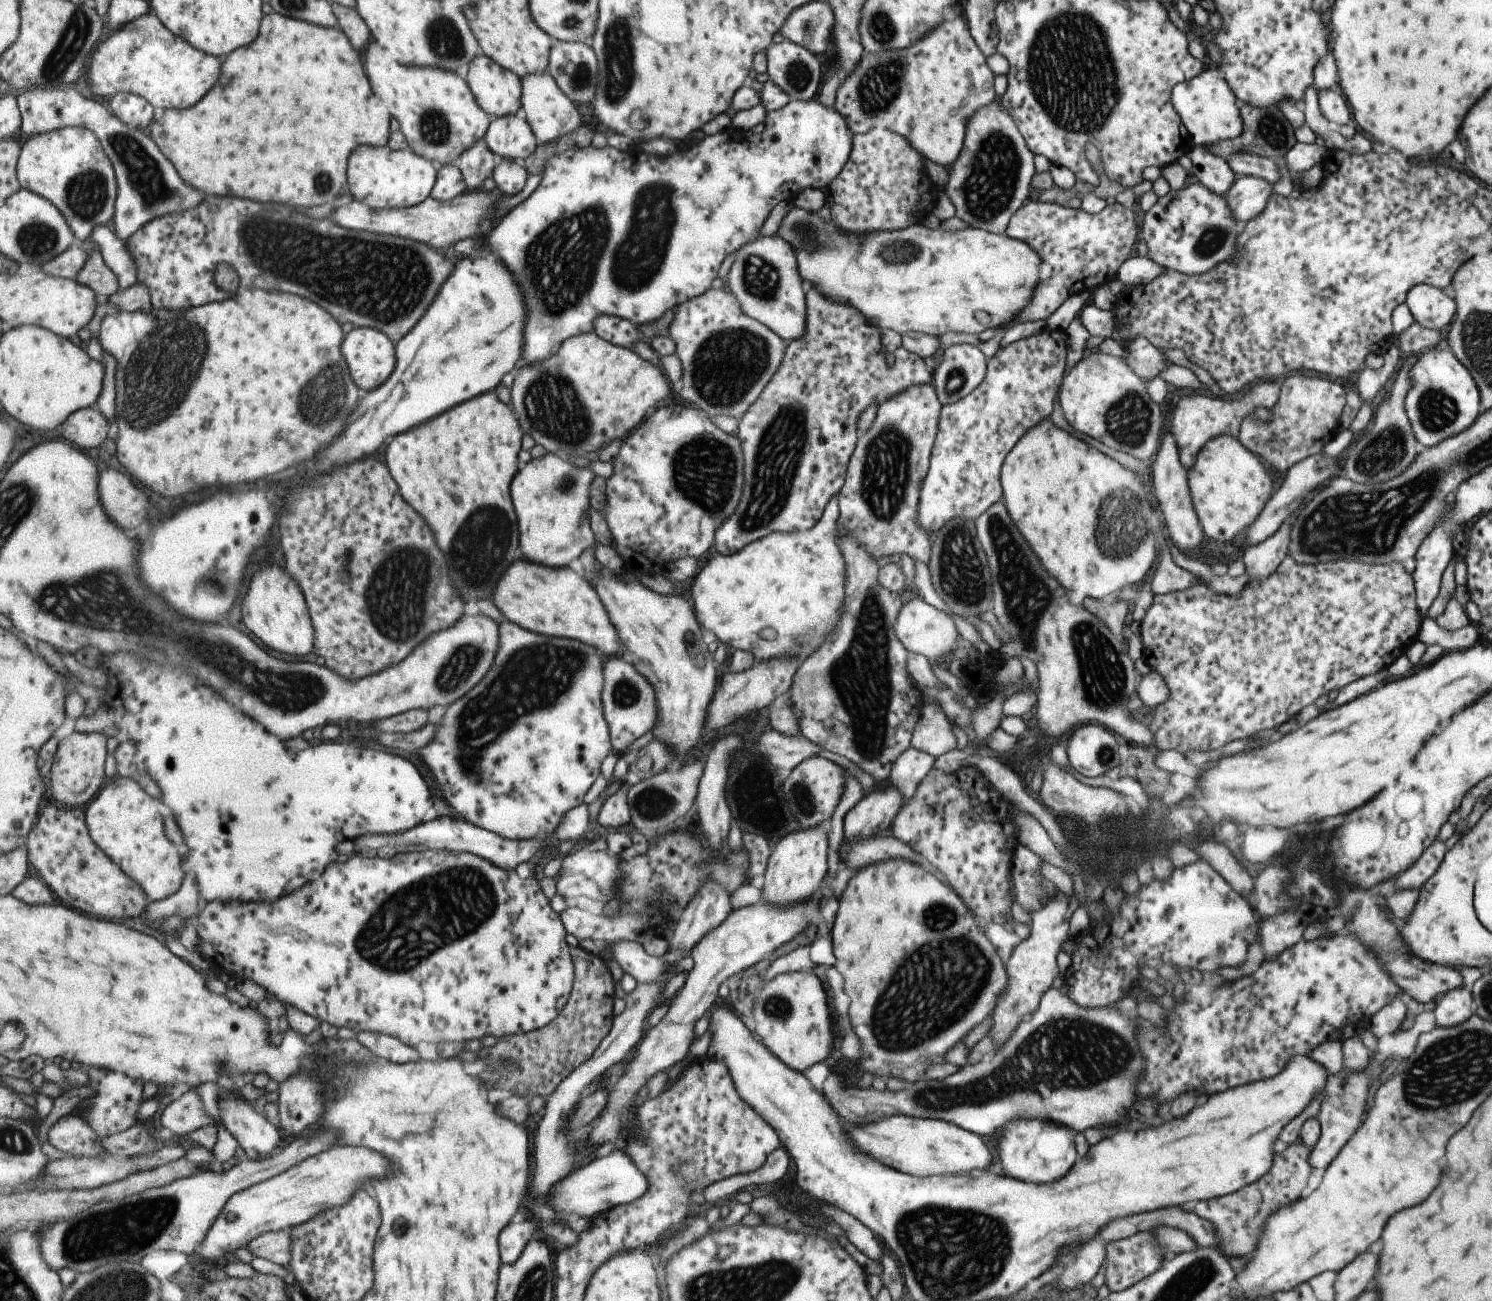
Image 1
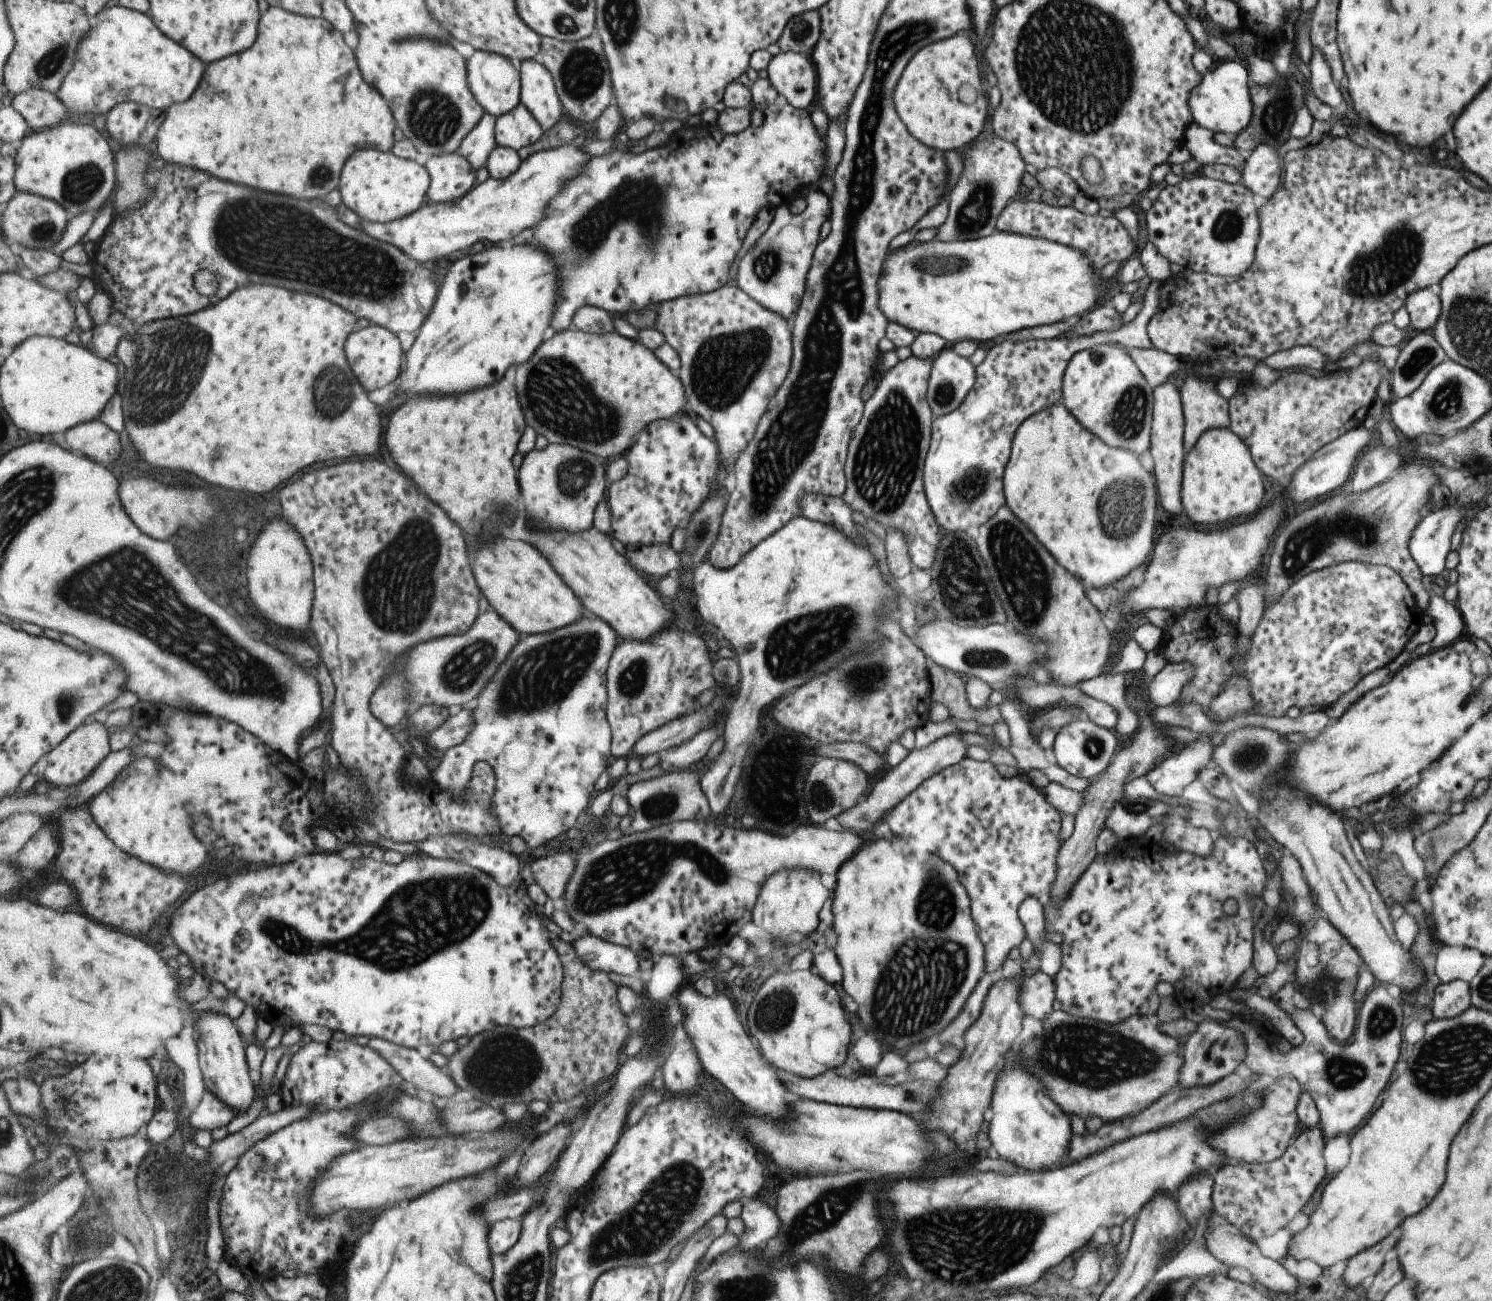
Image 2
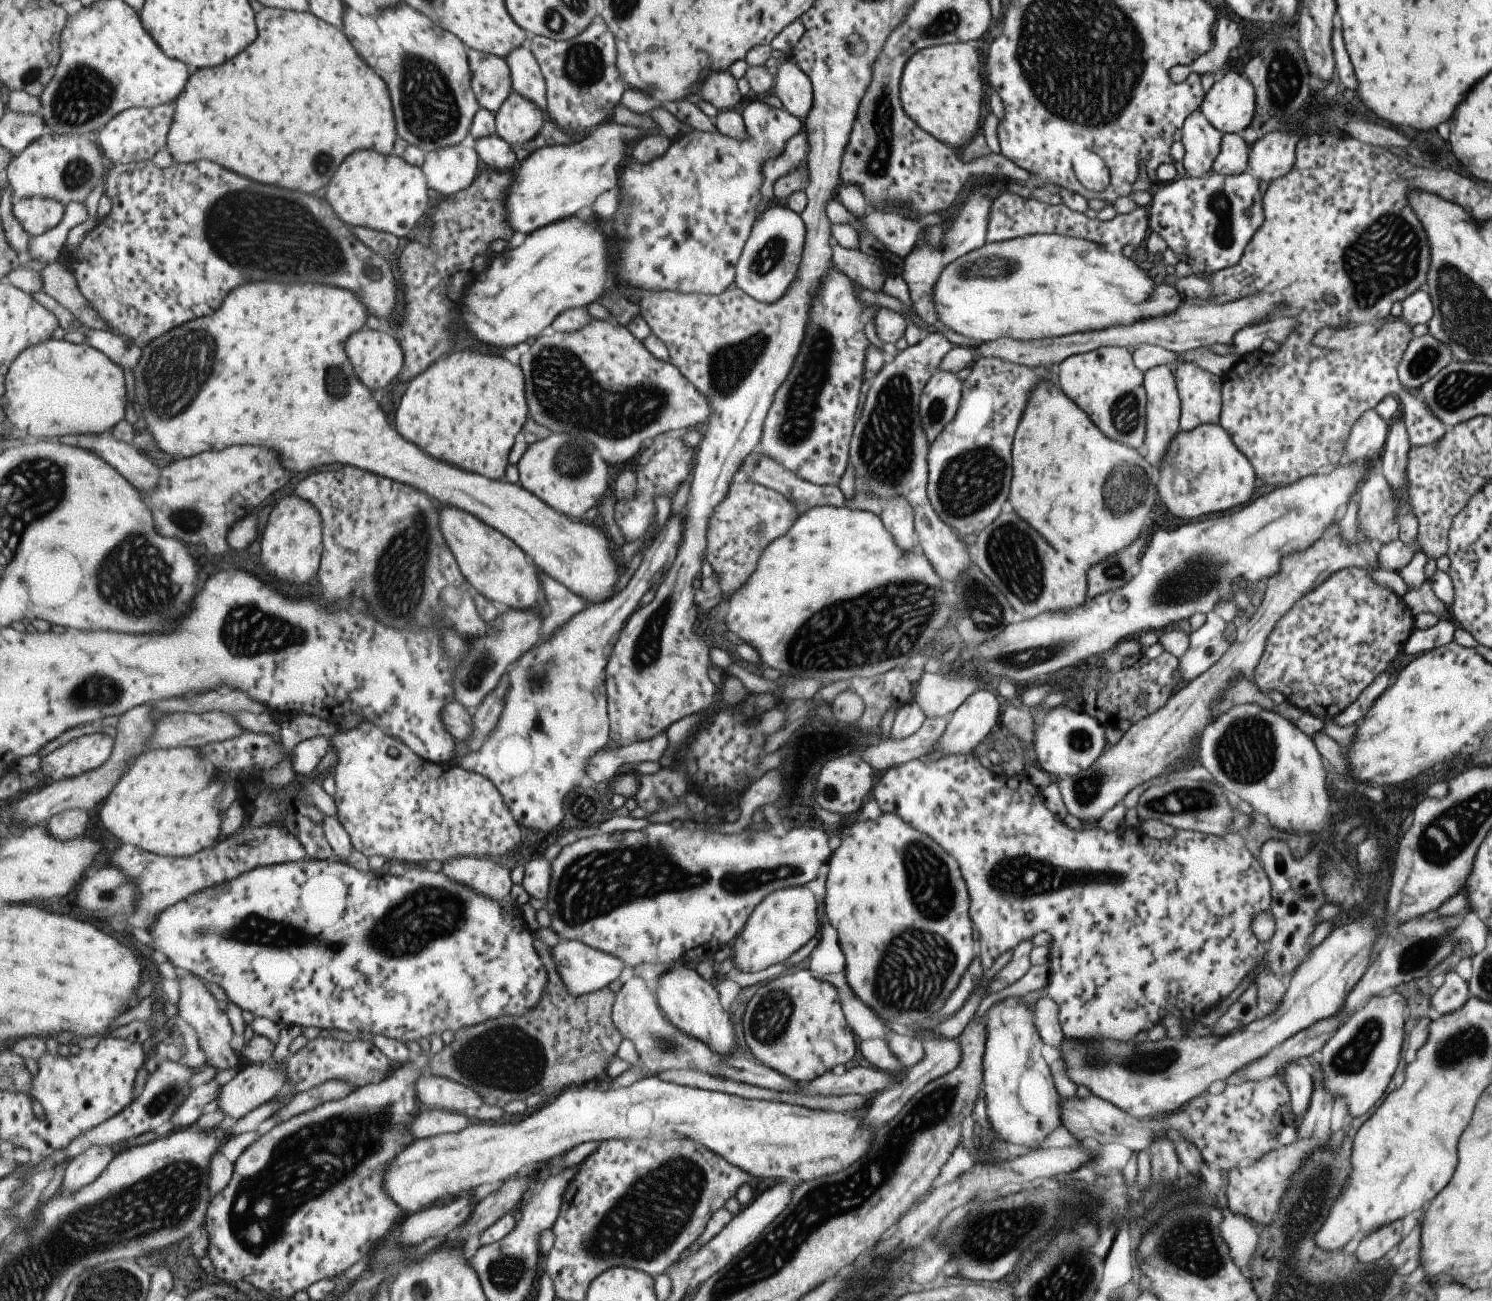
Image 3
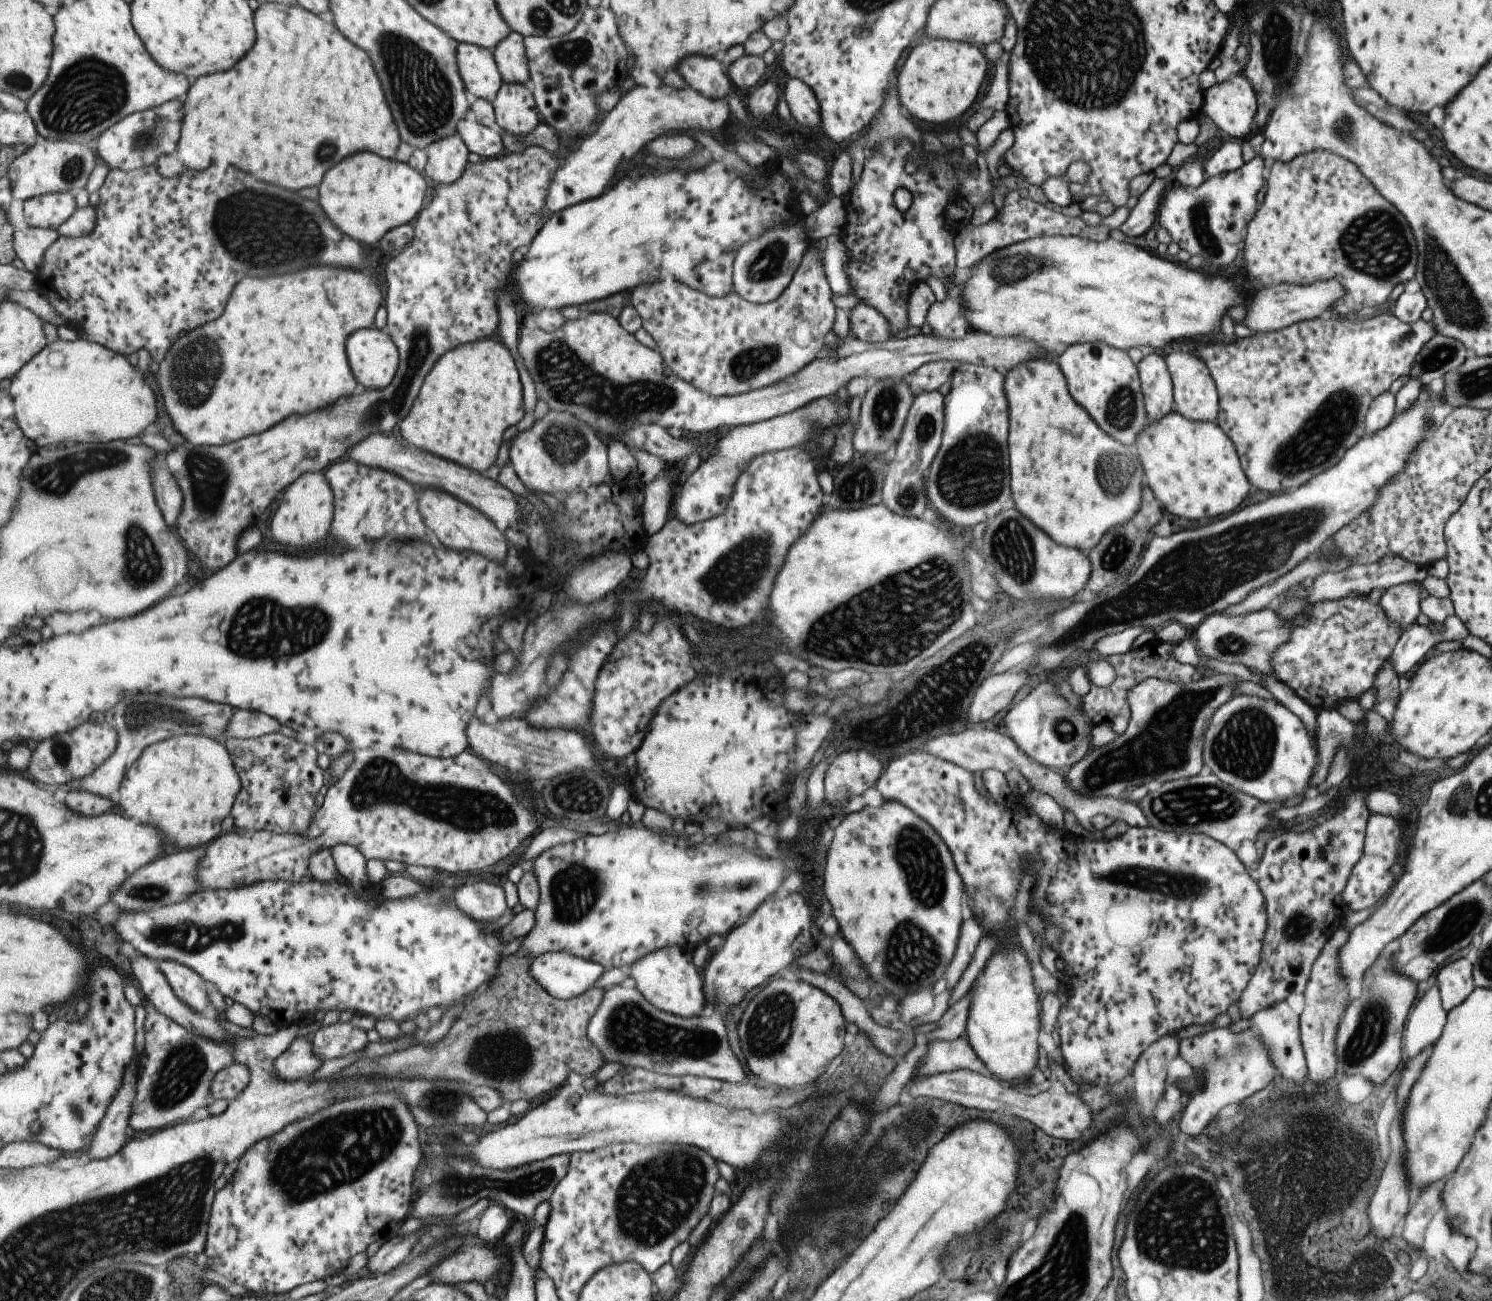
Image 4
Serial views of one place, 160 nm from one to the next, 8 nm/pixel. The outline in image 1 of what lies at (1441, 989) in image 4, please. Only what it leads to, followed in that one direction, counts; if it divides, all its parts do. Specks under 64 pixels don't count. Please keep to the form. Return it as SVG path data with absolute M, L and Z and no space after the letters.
M1465 987L1452 988L1436 1000L1433 1016L1437 1027L1450 1027L1473 1014L1472 994Z

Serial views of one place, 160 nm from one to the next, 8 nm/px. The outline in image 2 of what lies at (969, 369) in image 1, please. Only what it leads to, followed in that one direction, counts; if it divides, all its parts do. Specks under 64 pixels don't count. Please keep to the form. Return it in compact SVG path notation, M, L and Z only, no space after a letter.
M949 346L932 360L925 400L934 419L949 414L971 390L975 369L966 358L957 356Z

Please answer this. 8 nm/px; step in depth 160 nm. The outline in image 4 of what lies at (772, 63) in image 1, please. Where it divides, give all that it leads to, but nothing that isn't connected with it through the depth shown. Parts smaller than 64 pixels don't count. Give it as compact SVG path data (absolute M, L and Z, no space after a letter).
M789 78L783 86L783 97L779 98L789 107L791 117L795 121L803 126L809 127L811 129L817 129L820 125L820 109L813 95L813 92L805 85L803 82L800 82L798 79Z

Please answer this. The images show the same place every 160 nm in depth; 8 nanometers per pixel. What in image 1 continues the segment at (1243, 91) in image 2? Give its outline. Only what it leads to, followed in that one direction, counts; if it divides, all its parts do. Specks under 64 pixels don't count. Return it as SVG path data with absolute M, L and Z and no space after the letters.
M1209 64L1193 78L1175 84L1170 92L1170 101L1194 145L1211 148L1219 141L1235 139L1242 131L1235 95L1226 78Z

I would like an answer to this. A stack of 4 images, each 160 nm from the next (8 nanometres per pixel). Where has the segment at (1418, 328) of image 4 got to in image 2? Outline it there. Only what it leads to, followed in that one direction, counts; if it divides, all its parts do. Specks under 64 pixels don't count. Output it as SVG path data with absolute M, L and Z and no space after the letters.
M1370 354L1360 359L1361 362L1354 368L1323 371L1321 376L1312 376L1308 371L1296 369L1296 367L1283 369L1268 387L1262 387L1260 383L1254 383L1248 378L1247 388L1243 392L1238 391L1237 388L1234 394L1226 400L1228 404L1226 411L1230 420L1229 428L1247 447L1260 474L1267 476L1269 480L1279 482L1281 486L1287 486L1291 482L1293 473L1315 451L1363 422L1376 396L1377 384L1383 378L1389 380L1389 371L1381 359L1375 359Z

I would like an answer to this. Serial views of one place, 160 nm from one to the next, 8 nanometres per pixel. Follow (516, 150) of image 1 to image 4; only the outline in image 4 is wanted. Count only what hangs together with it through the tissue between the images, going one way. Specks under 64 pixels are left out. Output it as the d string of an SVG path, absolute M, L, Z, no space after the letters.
M504 82L492 104L498 129L509 134L531 134L543 122L531 84Z

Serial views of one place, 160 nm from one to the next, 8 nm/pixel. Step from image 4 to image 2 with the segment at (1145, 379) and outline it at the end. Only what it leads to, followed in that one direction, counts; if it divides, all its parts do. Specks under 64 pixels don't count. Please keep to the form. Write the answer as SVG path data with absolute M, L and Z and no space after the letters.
M1163 381L1152 388L1152 421L1150 422L1149 454L1153 459L1153 478L1156 484L1157 502L1167 512L1180 512L1180 480L1182 477L1182 432L1184 418L1180 394L1171 382Z

